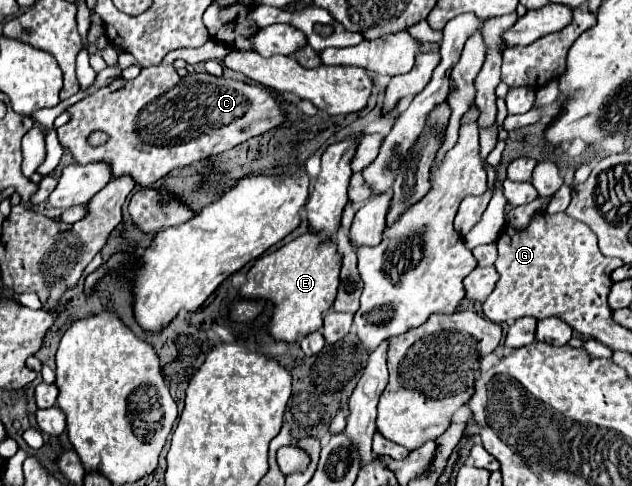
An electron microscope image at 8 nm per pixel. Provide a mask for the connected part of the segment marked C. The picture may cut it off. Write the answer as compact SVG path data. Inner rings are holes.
M178 50L170 52L158 66L142 68L134 80L126 80L120 76L112 84L98 88L94 94L66 108L70 120L62 128L58 128L58 140L64 146L64 150L68 150L78 164L106 162L112 168L112 178L130 176L136 180L138 186L152 186L156 180L160 180L176 168L198 164L208 156L230 150L236 144L252 136L260 136L284 122L284 114L280 112L276 98L264 88L248 86L238 80L216 78L206 72L188 74L180 78L172 68L172 62L176 58ZM94 130L104 130L106 134L110 134L110 140L104 146L90 148L86 144L86 138Z

